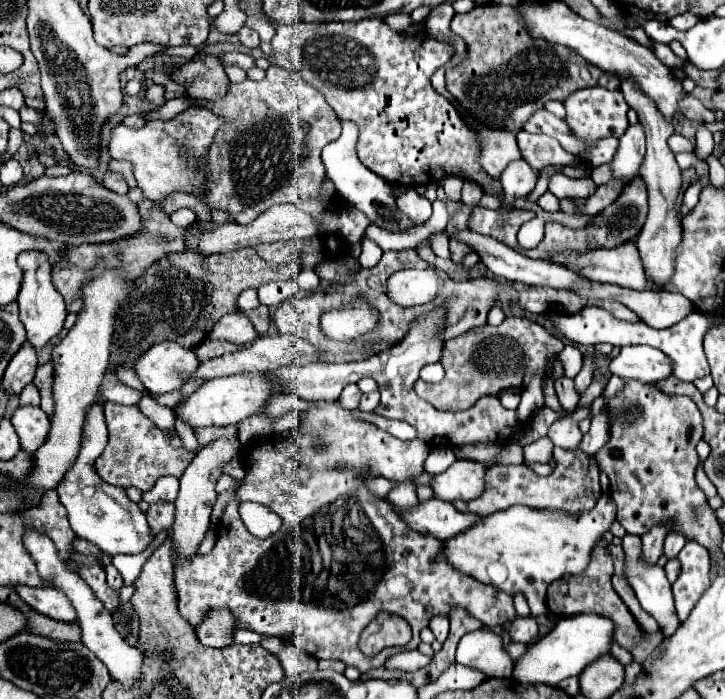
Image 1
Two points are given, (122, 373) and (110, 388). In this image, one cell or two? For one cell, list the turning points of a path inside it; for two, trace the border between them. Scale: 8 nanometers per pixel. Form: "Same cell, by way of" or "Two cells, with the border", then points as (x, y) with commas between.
Two cells, with the border (114, 370), (115, 375), (125, 385), (135, 388), (136, 390), (145, 392)

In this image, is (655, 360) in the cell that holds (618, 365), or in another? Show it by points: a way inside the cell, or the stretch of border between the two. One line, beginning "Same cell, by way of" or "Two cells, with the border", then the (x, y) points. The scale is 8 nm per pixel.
Same cell, by way of (619, 364)

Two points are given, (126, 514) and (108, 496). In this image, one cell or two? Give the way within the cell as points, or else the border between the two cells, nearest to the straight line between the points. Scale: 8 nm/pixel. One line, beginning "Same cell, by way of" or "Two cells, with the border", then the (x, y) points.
Same cell, by way of (114, 509)

